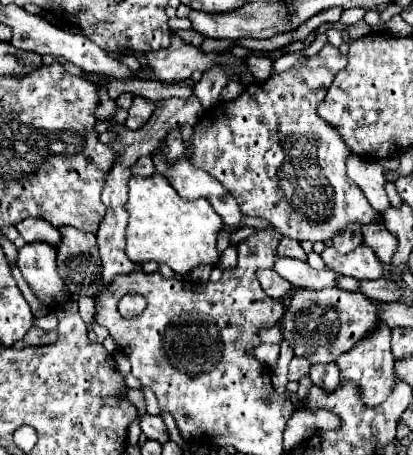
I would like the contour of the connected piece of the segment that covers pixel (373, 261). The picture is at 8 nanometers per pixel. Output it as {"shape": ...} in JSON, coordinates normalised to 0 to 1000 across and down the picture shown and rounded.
{"shape":[[[872,536],[843,558],[823,558],[809,541],[789,541],[780,554],[780,571],[789,589],[862,615],[915,615],[925,607],[925,580],[886,536]]]}

